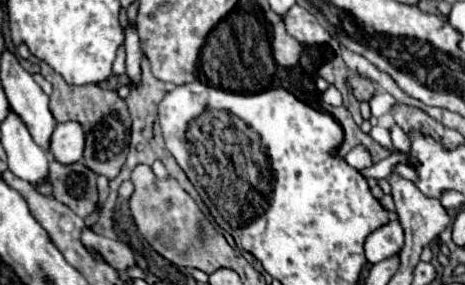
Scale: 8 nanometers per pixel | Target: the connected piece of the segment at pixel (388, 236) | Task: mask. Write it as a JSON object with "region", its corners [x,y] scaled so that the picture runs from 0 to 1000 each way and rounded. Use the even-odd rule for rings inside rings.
{"region":[[[841,772],[824,800],[806,807],[785,849],[785,898],[798,926],[819,919],[845,891],[858,891],[867,870],[867,800],[854,772]]]}

